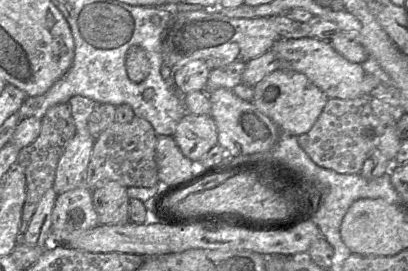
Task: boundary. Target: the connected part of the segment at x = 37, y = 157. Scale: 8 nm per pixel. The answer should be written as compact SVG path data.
M68 103L56 104L43 116L41 131L36 140L20 150L16 164L23 168L26 177L26 198L21 217L22 233L29 225L42 196L53 187L59 160L76 133L77 129Z

